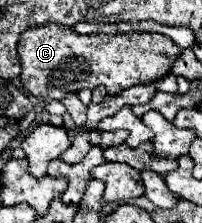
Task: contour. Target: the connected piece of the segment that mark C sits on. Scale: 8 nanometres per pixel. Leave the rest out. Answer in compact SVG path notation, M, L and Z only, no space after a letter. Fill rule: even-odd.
M44 25L32 27L22 33L18 41L20 55L20 81L24 89L48 103L52 99L62 101L68 93L80 89L96 89L104 85L108 95L138 85L154 83L170 73L174 59L180 55L180 47L172 39L158 33L126 33L126 35L78 35L72 27Z

